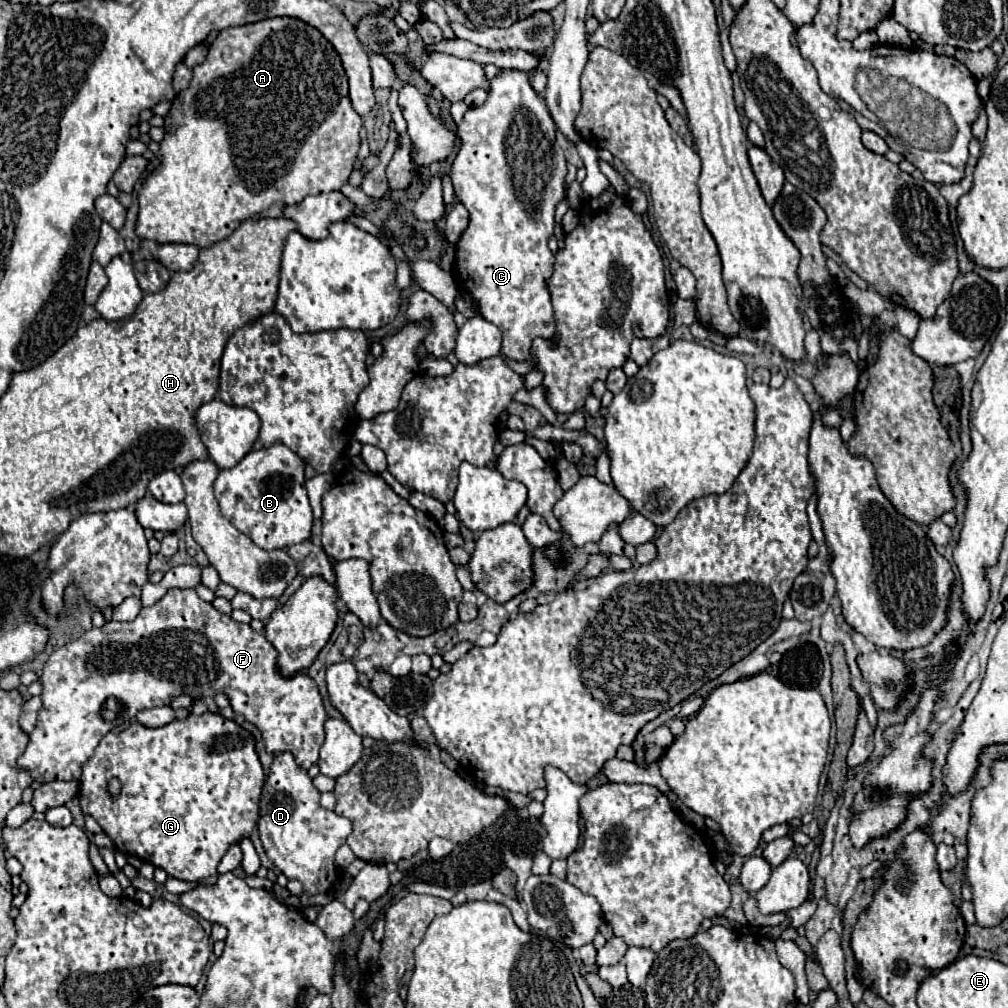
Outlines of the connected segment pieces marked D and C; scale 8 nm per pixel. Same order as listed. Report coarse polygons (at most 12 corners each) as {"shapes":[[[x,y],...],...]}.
{"shapes":[[[290,751],[260,797],[268,859],[304,893],[338,881],[352,821],[320,805]],[[530,73],[458,125],[456,277],[526,361],[552,339],[566,159]]]}

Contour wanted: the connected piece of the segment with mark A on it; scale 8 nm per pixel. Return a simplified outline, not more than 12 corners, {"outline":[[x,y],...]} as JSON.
{"outline":[[296,17],[220,31],[136,233],[210,247],[338,191],[362,117]]}

